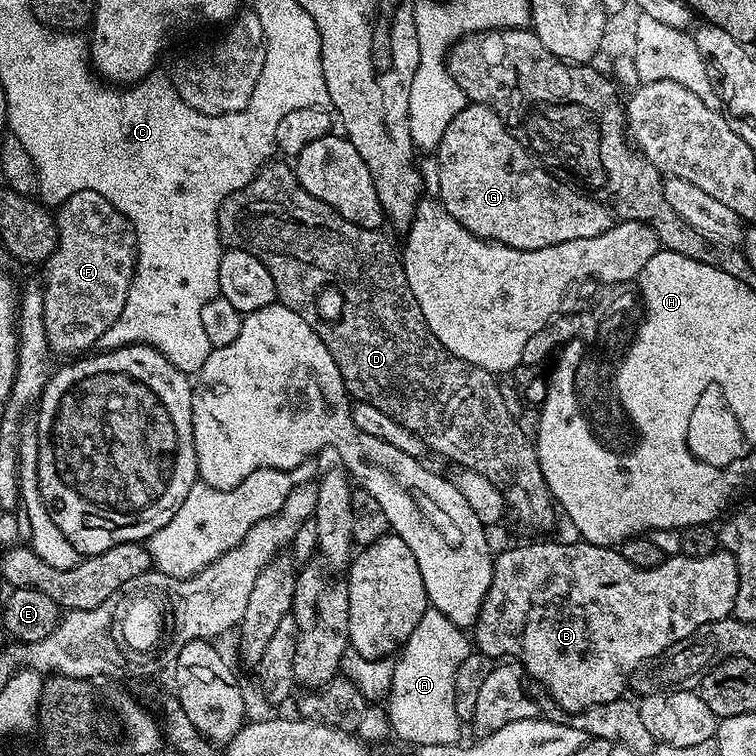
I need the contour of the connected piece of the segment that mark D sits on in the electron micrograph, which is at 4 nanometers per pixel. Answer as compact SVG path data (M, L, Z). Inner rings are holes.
M269 162L264 165L263 168L260 169L259 172L256 173L256 176L252 181L246 185L244 188L238 190L237 192L234 192L230 194L229 196L225 197L225 199L220 204L219 211L216 212L216 229L220 231L220 242L221 245L225 249L230 248L237 248L238 250L246 250L250 254L254 254L258 257L258 259L265 264L268 269L270 270L270 274L274 278L274 282L276 283L276 295L279 297L281 301L284 302L291 302L293 305L301 306L300 304L304 304L313 299L315 297L316 293L320 291L321 288L325 287L325 285L329 284L332 286L335 286L340 289L340 293L342 294L342 298L344 299L344 305L342 306L342 314L340 317L338 317L335 322L334 326L331 323L325 322L320 319L319 316L316 315L315 311L308 310L303 313L304 321L310 325L312 329L315 330L315 332L320 335L322 338L322 342L326 342L326 350L330 350L330 354L334 358L334 362L338 366L338 370L340 371L340 377L344 380L344 387L349 395L349 397L355 398L356 400L361 400L362 402L370 402L370 406L378 406L378 410L382 410L382 414L390 414L390 418L394 418L394 422L398 422L402 426L406 426L406 430L410 430L422 443L424 443L425 449L431 450L432 448L434 451L437 452L440 456L445 456L448 460L453 460L454 464L456 466L459 466L461 468L466 469L472 469L476 471L478 474L482 474L485 476L485 478L489 479L490 482L497 485L499 489L503 491L504 495L504 503L506 505L507 511L509 513L516 515L518 519L521 520L522 523L525 524L528 528L548 528L551 526L552 523L555 522L556 516L558 517L558 508L557 505L554 503L552 499L552 493L548 490L548 483L544 481L544 475L542 474L542 470L540 469L540 463L538 462L538 454L536 453L536 446L533 440L533 437L531 435L528 436L526 433L524 433L524 428L520 424L516 424L516 420L514 417L512 417L512 412L510 409L508 409L508 404L506 401L504 401L504 396L502 393L500 393L500 388L498 385L496 385L497 377L493 375L491 372L487 372L486 370L482 370L478 366L474 366L470 362L466 362L462 358L458 358L454 354L450 354L450 350L446 350L446 346L442 346L442 342L438 342L438 338L434 338L434 334L430 330L430 326L426 326L426 318L422 318L422 310L418 306L418 302L414 298L414 294L410 290L410 286L406 282L406 274L404 273L404 265L402 263L401 257L398 255L398 248L396 245L396 248L394 245L391 244L390 241L387 240L386 237L383 236L383 231L374 229L374 228L359 228L358 225L356 225L354 222L350 222L346 218L342 218L339 216L339 214L332 209L330 206L326 206L324 202L319 200L318 198L314 198L310 194L306 194L306 190L302 190L302 186L299 182L296 180L296 174L295 171L291 167L288 168L284 164L276 164L277 162Z

